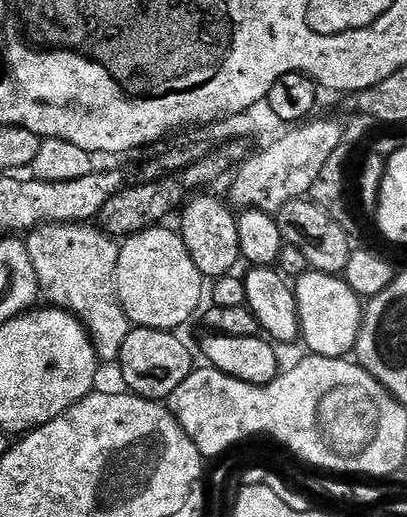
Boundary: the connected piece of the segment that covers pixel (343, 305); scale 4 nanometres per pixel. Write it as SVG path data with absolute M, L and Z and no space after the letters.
M305 270L305 273L295 281L298 317L301 320L300 339L305 339L308 351L323 358L345 358L357 347L357 339L361 333L363 319L363 300L353 292L348 282L340 275L329 275L314 270Z

